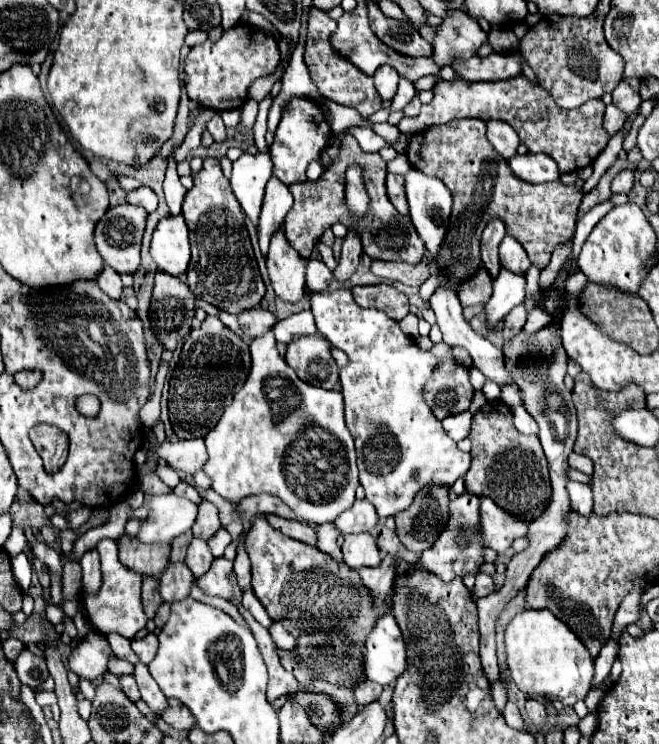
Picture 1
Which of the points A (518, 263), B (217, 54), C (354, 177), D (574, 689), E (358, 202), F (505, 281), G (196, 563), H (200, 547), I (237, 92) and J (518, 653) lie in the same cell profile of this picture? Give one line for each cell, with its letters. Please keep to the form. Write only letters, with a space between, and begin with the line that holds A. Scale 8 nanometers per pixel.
A
B I
C E
D J
F
G H

